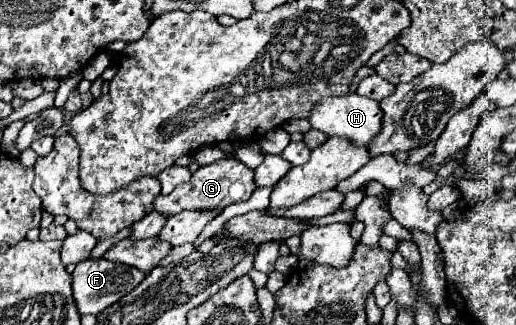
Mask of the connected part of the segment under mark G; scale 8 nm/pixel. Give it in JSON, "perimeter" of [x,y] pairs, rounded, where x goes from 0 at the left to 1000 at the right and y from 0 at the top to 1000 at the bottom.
{"perimeter":[[[455,480],[421,492],[413,505],[390,511],[382,529],[374,529],[370,554],[362,566],[343,572],[331,597],[308,597],[300,609],[297,646],[316,652],[320,665],[339,665],[351,646],[432,646],[444,628],[475,622],[486,609],[486,597],[498,585],[490,523],[479,517],[471,498],[463,498]]]}

